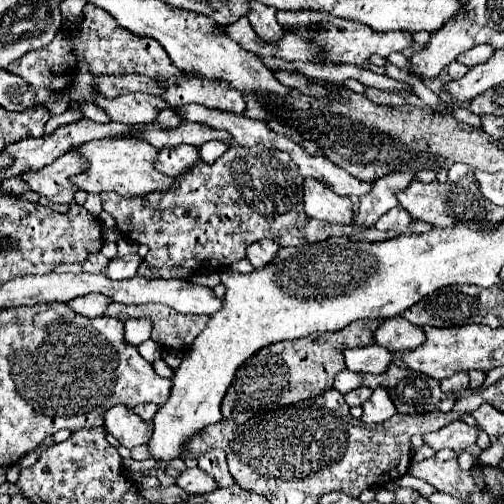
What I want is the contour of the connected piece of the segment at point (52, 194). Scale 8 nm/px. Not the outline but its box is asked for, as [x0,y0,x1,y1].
[19,153,87,203]

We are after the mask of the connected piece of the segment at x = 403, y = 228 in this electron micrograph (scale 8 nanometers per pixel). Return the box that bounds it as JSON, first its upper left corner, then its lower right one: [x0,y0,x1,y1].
[375,207,431,233]

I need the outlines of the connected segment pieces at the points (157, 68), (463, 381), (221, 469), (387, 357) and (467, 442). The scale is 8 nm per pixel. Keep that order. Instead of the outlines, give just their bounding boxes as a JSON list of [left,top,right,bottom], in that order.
[[9,3,181,105],[441,371,469,391],[197,451,235,487],[343,343,391,373],[423,421,477,453]]

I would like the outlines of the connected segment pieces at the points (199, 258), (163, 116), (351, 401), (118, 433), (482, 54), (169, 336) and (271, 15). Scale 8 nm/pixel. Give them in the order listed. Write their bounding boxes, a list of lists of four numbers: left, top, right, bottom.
[[101,145,331,279],[155,107,181,127],[345,387,371,407],[105,405,153,447],[457,45,493,67],[105,303,209,351],[247,3,285,43]]

